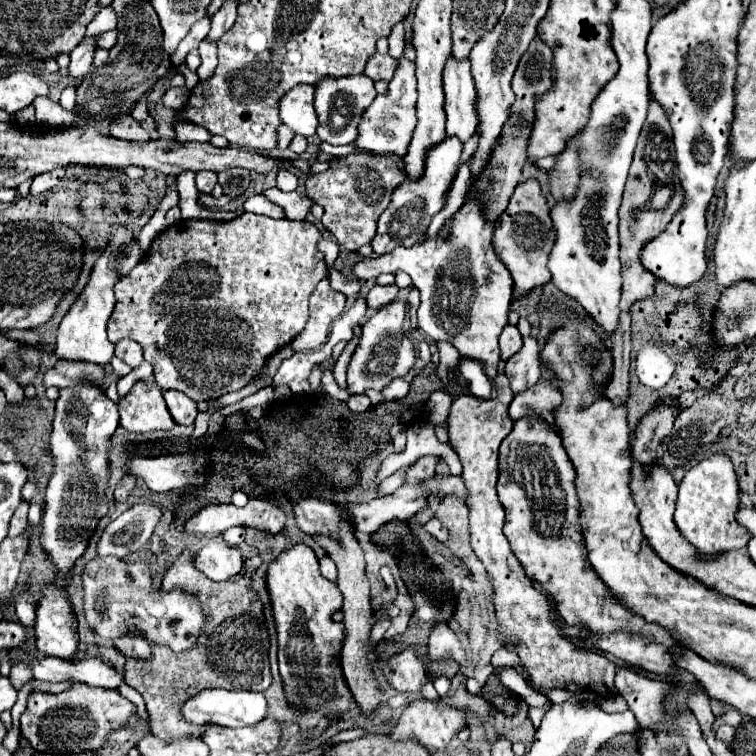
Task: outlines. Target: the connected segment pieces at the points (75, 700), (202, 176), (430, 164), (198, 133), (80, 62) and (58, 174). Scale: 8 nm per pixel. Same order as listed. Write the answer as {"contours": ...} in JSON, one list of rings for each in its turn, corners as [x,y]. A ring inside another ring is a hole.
{"contours":[[[[75,684],[73,688],[59,694],[33,690],[27,698],[27,710],[21,714],[21,734],[39,752],[97,752],[105,744],[109,732],[123,728],[131,714],[135,714],[135,706],[127,698],[123,698],[119,692],[103,688]]],[[[199,172],[195,178],[199,194],[211,194],[211,190],[217,184],[217,174],[215,172]]],[[[447,138],[441,144],[433,146],[427,152],[427,160],[425,160],[425,172],[419,180],[405,180],[401,186],[395,188],[393,196],[391,196],[391,204],[387,206],[387,210],[381,214],[379,222],[377,222],[377,234],[371,240],[371,248],[377,256],[383,256],[391,250],[395,250],[397,246],[413,246],[417,244],[417,236],[421,232],[425,232],[425,228],[431,224],[431,218],[443,208],[443,194],[449,190],[453,176],[457,172],[457,162],[461,158],[461,150],[463,144],[457,138]]],[[[179,122],[175,126],[175,132],[177,132],[175,140],[179,144],[187,144],[187,142],[209,142],[211,140],[211,134],[205,128],[189,124],[189,122]]],[[[87,36],[83,38],[83,42],[71,52],[71,64],[69,64],[69,76],[73,80],[81,80],[91,64],[93,64],[93,56],[95,56],[95,50],[97,50],[97,44],[95,44],[97,36]]],[[[53,168],[51,172],[35,176],[33,182],[31,182],[31,194],[39,196],[39,194],[55,188],[63,180],[63,176],[65,176],[65,168]]]]}

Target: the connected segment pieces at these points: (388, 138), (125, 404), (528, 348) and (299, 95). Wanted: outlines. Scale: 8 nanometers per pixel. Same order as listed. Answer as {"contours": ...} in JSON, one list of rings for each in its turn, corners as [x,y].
{"contours":[[[[403,56],[399,58],[401,64],[389,82],[389,90],[385,94],[377,94],[371,106],[363,110],[363,118],[359,120],[359,134],[355,144],[357,152],[369,152],[375,156],[399,156],[407,154],[407,146],[411,142],[413,128],[417,124],[415,116],[415,102],[417,102],[417,82],[415,82],[415,66],[407,62]]],[[[137,382],[131,392],[119,402],[121,426],[131,432],[153,432],[153,430],[171,430],[175,426],[163,392],[157,384]]],[[[527,336],[523,342],[523,348],[507,360],[505,376],[509,378],[511,392],[519,394],[533,384],[541,380],[541,370],[539,370],[539,346],[537,340]]],[[[299,84],[289,90],[279,102],[279,116],[283,124],[293,128],[301,136],[313,136],[319,124],[315,108],[313,108],[315,88],[307,84]]]]}

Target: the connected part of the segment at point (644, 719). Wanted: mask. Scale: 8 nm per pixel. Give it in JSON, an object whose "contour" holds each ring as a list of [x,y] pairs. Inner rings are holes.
{"contour":[[[619,668],[619,674],[615,674],[615,688],[617,694],[627,700],[629,710],[637,716],[639,724],[657,728],[663,718],[663,698],[673,686],[669,682],[643,678],[627,668]]]}

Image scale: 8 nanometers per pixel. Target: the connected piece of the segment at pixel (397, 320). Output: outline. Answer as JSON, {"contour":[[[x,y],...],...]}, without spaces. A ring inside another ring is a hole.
{"contour":[[[393,300],[391,304],[377,310],[371,318],[365,320],[361,326],[363,334],[361,340],[349,360],[347,366],[347,390],[349,394],[365,394],[369,388],[383,390],[387,384],[391,384],[395,378],[405,376],[411,366],[415,364],[415,348],[411,340],[405,334],[405,314],[407,314],[407,302],[405,300]]]}

